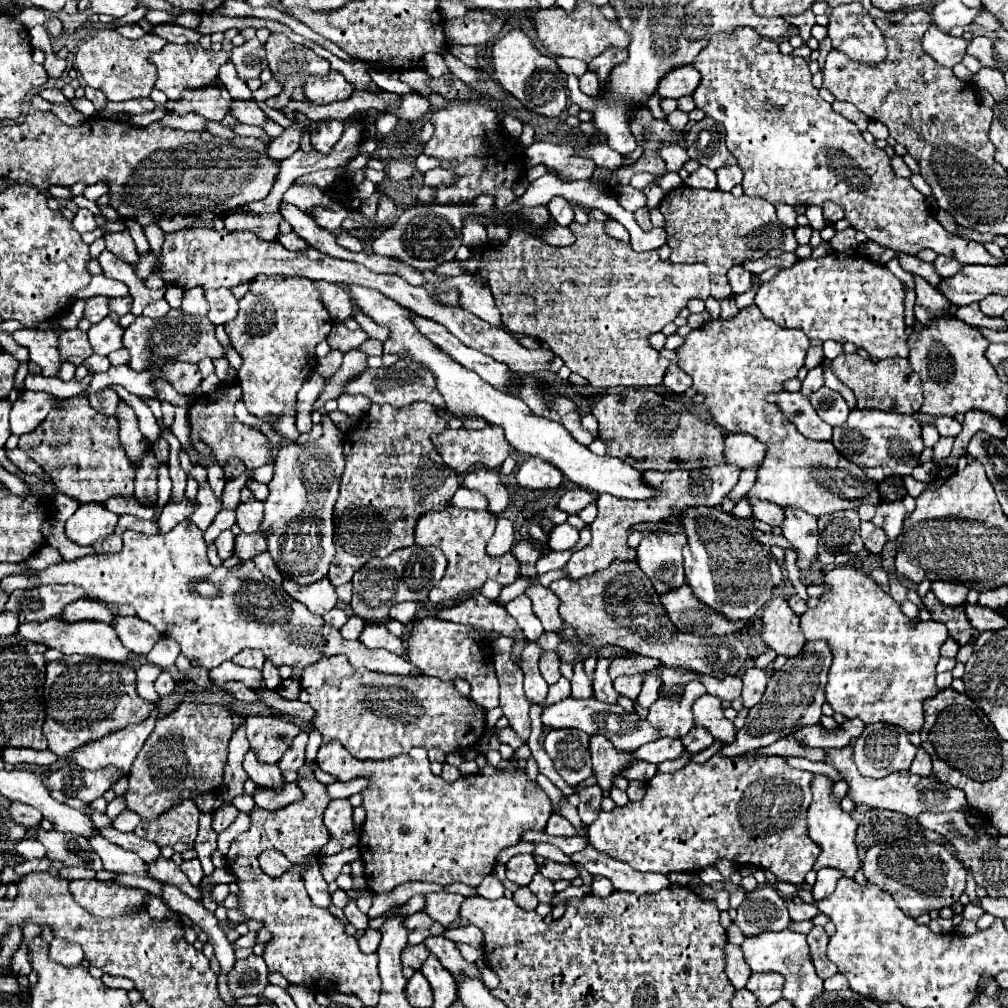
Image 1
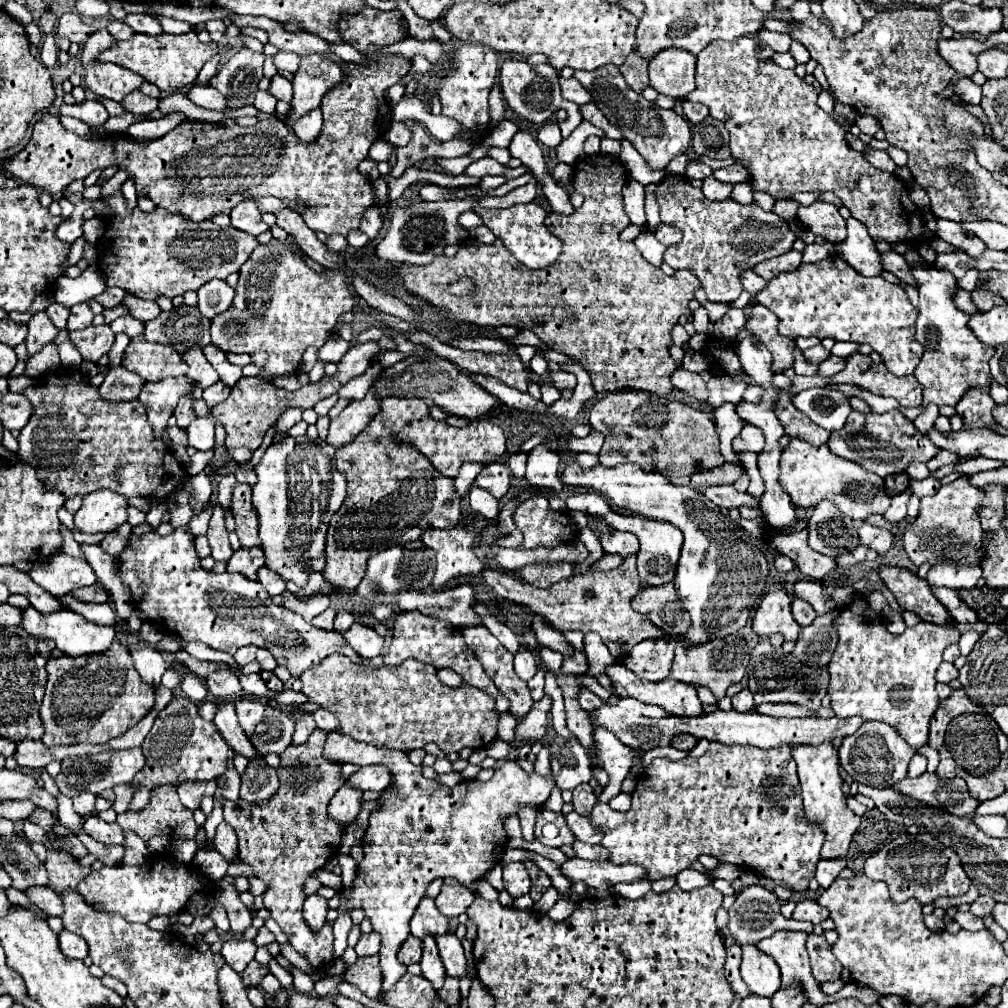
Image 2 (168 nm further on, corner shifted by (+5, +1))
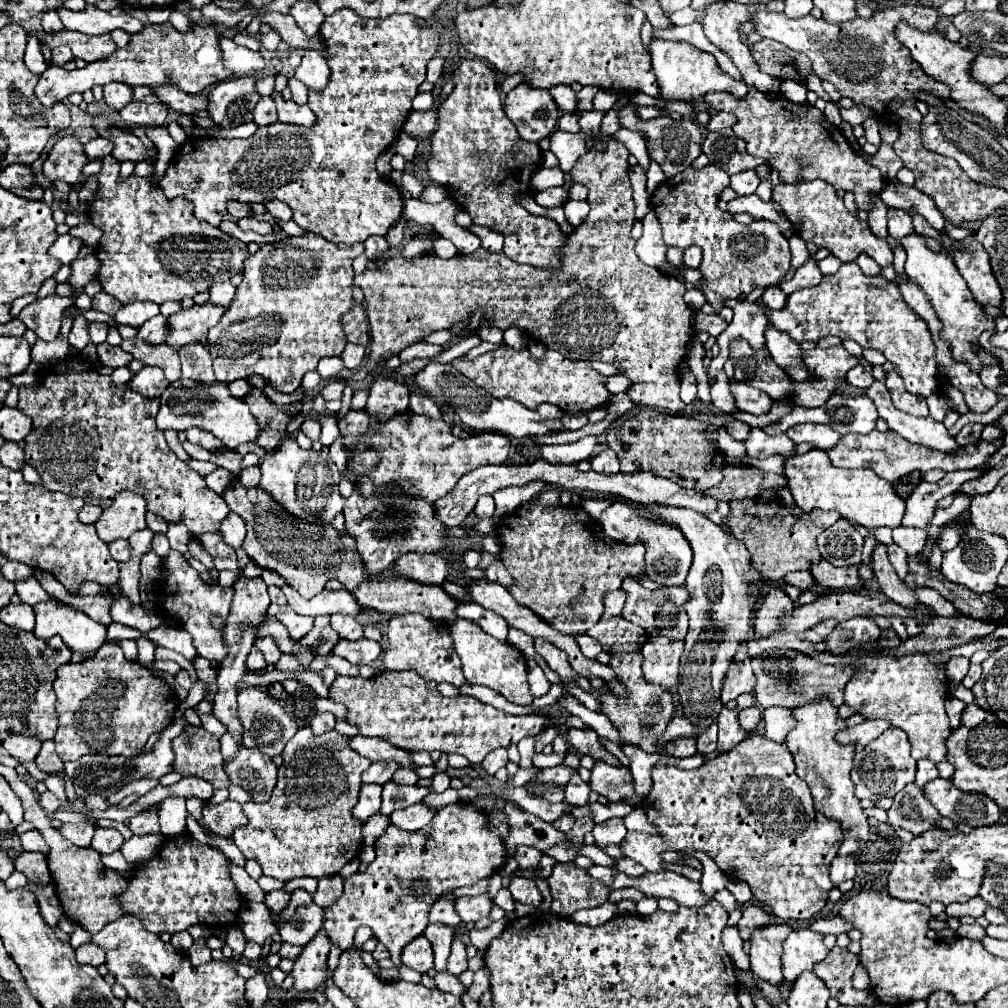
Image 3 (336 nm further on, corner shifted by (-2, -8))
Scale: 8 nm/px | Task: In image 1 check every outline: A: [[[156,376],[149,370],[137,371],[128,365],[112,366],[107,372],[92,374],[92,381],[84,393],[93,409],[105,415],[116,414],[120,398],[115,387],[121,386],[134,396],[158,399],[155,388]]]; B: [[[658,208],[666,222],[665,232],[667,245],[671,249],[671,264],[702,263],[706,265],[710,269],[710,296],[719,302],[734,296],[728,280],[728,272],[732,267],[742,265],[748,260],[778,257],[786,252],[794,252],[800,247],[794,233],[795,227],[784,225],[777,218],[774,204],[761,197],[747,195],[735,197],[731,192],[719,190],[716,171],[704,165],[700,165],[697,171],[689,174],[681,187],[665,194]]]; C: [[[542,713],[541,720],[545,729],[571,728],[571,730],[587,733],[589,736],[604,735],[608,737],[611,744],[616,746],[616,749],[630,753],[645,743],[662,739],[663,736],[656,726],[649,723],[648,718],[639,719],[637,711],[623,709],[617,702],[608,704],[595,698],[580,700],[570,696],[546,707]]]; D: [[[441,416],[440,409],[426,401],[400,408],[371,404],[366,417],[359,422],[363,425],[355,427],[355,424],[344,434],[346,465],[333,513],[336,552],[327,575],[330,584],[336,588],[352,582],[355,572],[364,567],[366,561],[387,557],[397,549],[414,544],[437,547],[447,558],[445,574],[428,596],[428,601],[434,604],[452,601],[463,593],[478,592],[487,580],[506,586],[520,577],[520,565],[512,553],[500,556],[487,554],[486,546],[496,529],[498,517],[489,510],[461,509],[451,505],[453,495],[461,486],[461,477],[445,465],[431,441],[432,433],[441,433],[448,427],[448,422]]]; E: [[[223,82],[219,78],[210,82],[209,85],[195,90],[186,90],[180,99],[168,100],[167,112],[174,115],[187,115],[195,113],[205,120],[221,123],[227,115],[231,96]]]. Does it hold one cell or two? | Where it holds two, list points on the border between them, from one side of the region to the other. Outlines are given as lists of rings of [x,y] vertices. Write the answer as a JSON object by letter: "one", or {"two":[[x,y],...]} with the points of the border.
{"A":{"two":[[114,387],[99,389],[88,396]]},"B":{"two":[[684,184],[694,188],[718,188]]},"C":"one","D":{"two":[[450,505],[442,510],[429,511],[416,522],[413,537],[414,543]]},"E":"one"}

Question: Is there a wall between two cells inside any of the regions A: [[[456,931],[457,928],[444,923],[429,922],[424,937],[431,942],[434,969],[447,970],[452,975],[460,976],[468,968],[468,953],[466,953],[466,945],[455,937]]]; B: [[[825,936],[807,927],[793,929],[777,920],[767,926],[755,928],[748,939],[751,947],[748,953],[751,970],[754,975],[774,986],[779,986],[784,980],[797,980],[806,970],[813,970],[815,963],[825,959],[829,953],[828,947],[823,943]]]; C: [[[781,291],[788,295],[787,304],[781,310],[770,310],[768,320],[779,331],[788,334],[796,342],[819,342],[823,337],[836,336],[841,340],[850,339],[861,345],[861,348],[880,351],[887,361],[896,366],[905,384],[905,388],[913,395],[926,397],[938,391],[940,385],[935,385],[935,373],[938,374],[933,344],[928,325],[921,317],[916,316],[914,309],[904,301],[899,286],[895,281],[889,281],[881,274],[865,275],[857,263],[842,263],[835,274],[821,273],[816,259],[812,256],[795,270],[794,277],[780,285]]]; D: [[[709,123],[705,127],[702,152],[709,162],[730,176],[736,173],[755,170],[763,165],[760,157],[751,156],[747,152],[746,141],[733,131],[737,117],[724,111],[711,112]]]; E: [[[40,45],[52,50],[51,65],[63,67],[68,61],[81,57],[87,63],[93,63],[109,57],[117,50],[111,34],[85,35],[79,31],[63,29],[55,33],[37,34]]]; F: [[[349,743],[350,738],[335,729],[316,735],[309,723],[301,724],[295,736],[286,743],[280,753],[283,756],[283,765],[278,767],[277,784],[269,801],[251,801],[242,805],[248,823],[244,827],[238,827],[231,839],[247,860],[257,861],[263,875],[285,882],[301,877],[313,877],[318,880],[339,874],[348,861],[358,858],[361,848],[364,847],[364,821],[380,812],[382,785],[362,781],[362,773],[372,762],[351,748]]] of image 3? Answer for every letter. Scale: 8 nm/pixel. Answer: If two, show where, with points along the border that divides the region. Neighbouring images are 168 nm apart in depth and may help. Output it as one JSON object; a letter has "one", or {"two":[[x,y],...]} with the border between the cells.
{"A":{"two":[[455,937],[451,941],[446,969]]},"B":{"two":[[793,929],[784,939],[781,946],[781,972],[784,979]]},"C":{"two":[[823,276],[816,285],[794,290],[788,295]]},"D":{"two":[[732,128],[724,127],[705,131]]},"E":{"two":[[52,50],[57,46],[65,45],[74,57]]},"F":{"two":[[364,783],[359,789],[358,799],[351,810],[353,815],[363,822]]}}

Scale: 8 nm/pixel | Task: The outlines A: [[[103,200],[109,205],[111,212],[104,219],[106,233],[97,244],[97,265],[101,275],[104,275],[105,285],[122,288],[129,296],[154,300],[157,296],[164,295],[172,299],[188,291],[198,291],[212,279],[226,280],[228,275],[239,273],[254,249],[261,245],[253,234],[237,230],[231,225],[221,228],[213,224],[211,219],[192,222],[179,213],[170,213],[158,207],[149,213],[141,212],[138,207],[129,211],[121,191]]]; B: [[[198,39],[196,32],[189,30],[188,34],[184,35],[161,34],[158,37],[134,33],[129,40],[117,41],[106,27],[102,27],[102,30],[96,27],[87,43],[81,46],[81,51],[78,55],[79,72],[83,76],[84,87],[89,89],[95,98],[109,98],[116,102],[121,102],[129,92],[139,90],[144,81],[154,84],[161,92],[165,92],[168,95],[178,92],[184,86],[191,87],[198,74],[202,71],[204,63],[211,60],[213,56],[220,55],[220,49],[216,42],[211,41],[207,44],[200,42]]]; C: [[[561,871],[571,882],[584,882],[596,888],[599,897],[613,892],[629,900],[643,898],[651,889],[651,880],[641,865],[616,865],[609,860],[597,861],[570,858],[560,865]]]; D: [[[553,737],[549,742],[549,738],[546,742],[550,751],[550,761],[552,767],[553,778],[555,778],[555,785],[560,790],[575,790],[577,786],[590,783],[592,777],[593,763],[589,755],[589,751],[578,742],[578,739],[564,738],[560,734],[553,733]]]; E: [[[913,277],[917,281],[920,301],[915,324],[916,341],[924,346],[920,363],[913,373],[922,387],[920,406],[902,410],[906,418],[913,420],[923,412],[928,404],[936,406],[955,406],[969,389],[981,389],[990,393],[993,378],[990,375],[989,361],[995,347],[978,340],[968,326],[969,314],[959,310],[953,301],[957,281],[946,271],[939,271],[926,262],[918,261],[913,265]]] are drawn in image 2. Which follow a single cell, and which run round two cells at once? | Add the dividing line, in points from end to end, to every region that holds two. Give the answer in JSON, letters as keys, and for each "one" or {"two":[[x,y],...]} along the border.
{"A":"one","B":{"two":[[116,40],[99,58],[118,63],[135,72],[144,80]]},"C":{"two":[[646,879],[640,878],[633,882],[619,882],[611,889],[612,891]]},"D":"one","E":"one"}

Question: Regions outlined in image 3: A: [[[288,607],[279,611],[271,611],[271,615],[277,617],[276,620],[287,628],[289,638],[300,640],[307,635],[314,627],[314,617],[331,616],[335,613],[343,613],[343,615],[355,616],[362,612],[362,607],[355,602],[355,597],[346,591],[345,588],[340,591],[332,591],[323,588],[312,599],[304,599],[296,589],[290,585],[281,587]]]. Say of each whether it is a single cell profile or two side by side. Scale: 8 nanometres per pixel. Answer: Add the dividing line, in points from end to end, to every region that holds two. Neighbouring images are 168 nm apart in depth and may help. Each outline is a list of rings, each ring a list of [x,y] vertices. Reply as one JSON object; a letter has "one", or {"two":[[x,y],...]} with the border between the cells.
{"A":{"two":[[288,607],[298,614],[313,618]]}}

